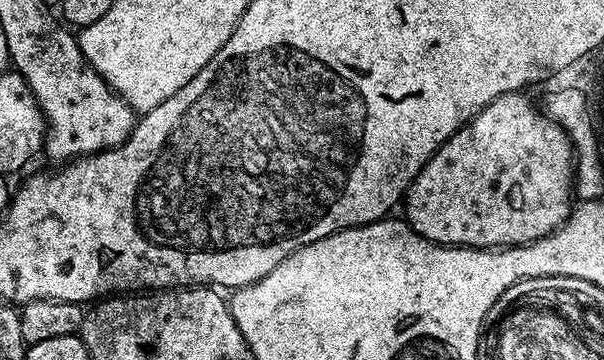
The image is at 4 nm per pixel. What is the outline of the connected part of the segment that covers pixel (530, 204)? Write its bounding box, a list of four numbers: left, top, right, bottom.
[404,92,576,249]

